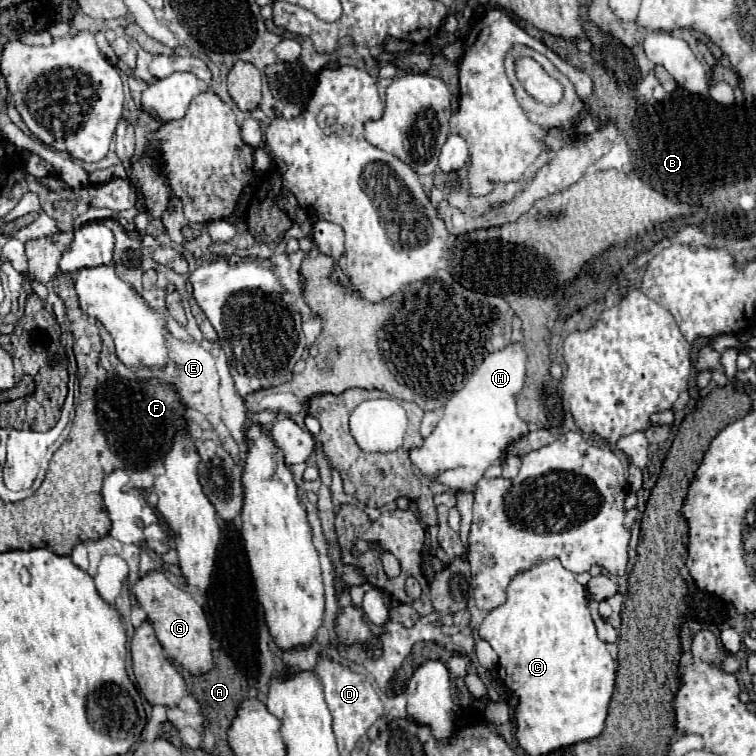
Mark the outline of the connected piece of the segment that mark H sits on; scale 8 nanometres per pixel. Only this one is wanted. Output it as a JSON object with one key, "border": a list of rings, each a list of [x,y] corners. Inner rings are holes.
{"border":[[[521,342],[487,354],[467,384],[445,404],[445,416],[435,432],[425,438],[421,448],[411,450],[413,464],[425,476],[445,478],[441,482],[453,490],[475,490],[483,472],[493,464],[501,464],[507,444],[529,432],[527,424],[517,414],[515,402],[515,396],[525,386],[525,368],[527,350]]]}

